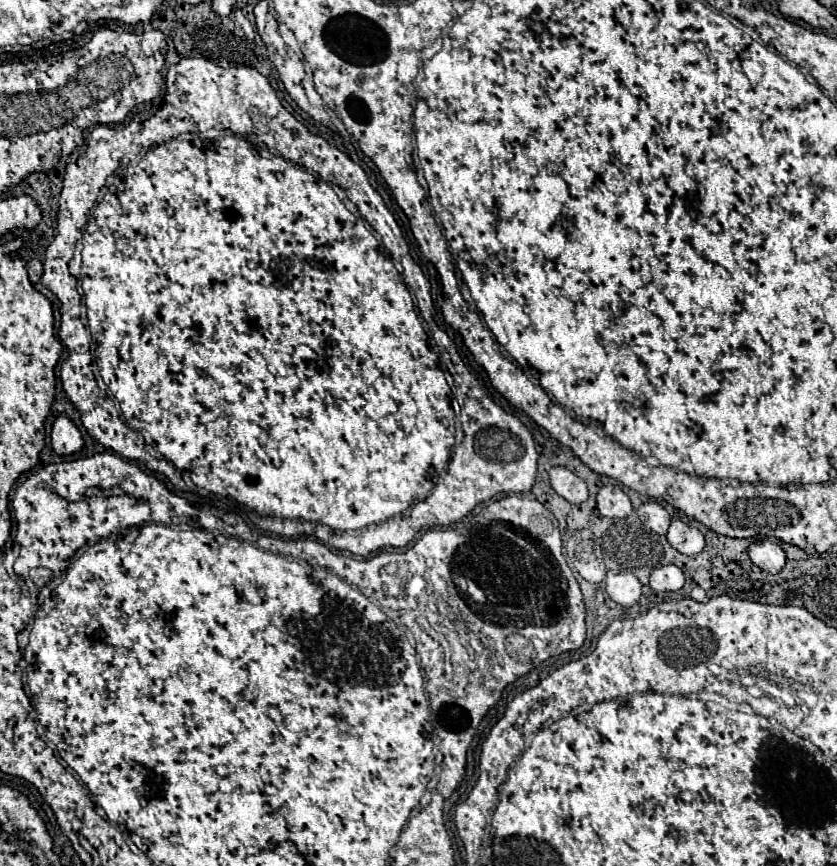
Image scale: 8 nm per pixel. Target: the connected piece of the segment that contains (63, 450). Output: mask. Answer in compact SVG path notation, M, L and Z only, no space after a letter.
M57 417L51 431L51 447L57 455L73 455L81 451L85 439L83 433L69 417Z

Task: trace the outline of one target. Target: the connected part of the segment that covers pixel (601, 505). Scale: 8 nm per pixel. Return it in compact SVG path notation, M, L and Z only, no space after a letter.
M617 485L601 487L601 491L597 493L597 509L605 517L617 517L617 519L627 517L633 511L631 499Z

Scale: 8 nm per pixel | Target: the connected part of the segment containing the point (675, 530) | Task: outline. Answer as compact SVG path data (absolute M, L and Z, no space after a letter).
M681 519L671 521L671 527L667 531L667 539L683 555L695 555L705 549L703 533L697 527L683 523Z

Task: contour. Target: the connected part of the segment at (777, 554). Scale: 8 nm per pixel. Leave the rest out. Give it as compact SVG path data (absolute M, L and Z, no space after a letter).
M769 539L751 541L749 557L757 567L761 567L767 573L779 573L785 565L785 551Z

